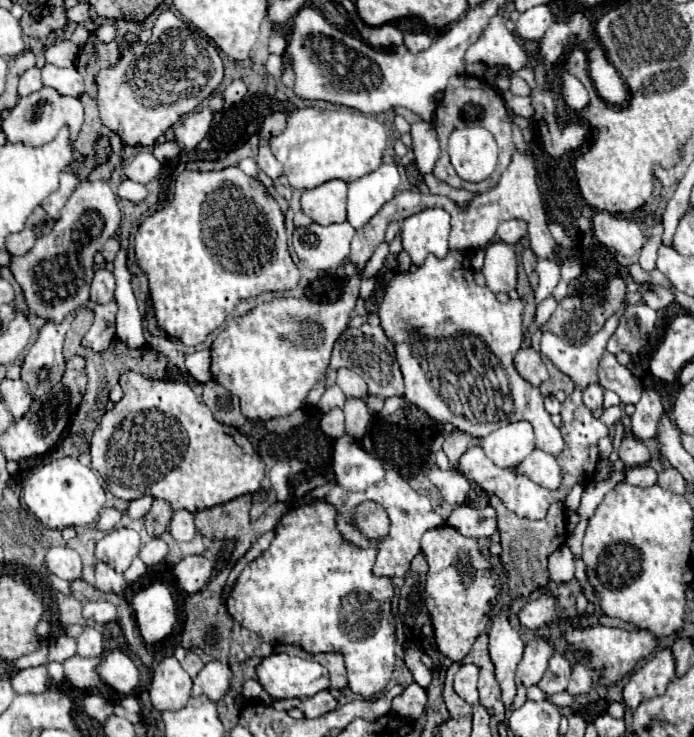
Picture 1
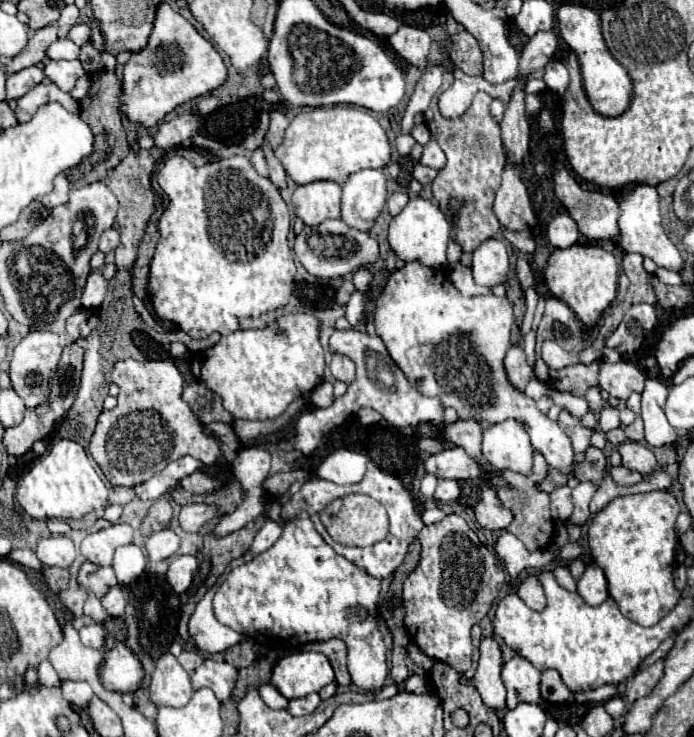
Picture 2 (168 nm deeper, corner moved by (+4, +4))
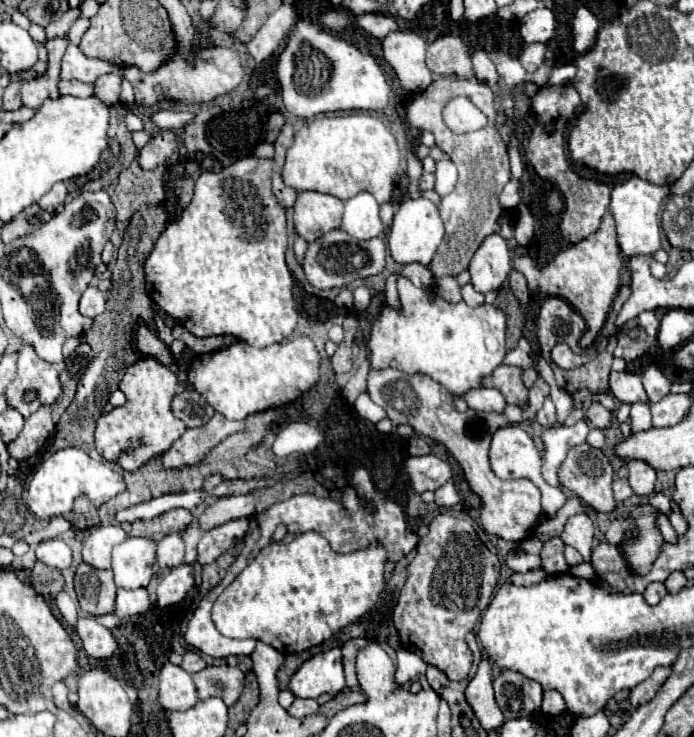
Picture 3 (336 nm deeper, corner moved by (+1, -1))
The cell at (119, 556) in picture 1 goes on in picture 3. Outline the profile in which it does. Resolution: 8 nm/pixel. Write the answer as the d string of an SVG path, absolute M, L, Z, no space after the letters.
M119 525L95 529L93 535L83 543L83 561L95 569L111 569L111 551L125 539L127 533Z

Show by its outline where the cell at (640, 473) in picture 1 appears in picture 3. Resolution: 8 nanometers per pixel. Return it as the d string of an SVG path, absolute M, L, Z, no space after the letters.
M615 479L613 481L613 493L615 493L617 501L625 501L625 499L629 499L633 495L633 489L629 487L627 479Z

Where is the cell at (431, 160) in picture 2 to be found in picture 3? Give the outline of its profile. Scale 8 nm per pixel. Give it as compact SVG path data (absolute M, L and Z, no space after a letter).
M449 157L439 159L435 163L435 167L437 167L435 169L435 177L437 177L437 181L435 181L435 193L439 193L443 197L443 195L451 193L455 183L457 183L457 167L453 165L453 161Z

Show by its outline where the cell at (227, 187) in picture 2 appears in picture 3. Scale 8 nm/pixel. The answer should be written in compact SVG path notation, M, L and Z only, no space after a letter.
M245 157L229 167L225 167L219 173L213 171L203 171L199 181L195 183L195 195L189 203L189 207L183 211L179 221L173 221L167 225L167 229L161 233L161 237L155 243L153 253L145 261L145 279L147 279L147 293L149 297L173 319L181 321L183 327L193 333L195 337L215 337L215 335L231 335L237 337L239 341L245 341L253 347L267 347L271 343L279 343L281 339L287 339L295 325L297 325L297 307L293 301L293 277L285 261L285 251L287 251L287 217L285 209L275 201L275 195L271 191L271 165L273 161L267 159L255 159L255 157Z

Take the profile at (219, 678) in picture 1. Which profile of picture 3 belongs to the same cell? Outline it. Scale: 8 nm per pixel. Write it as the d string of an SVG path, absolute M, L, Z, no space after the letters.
M231 665L205 667L199 673L193 673L193 681L199 693L199 699L221 697L227 707L231 707L243 691L243 671Z

